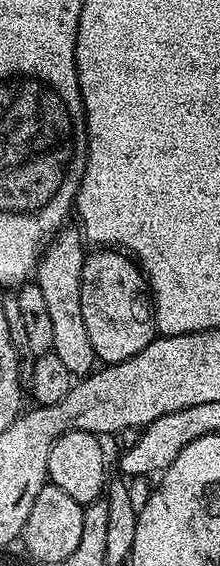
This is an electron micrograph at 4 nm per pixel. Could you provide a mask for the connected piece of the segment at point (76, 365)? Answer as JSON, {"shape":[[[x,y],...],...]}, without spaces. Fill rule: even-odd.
{"shape":[[[63,227],[42,253],[36,269],[36,282],[44,293],[44,303],[48,305],[48,314],[52,317],[52,351],[64,366],[68,366],[71,377],[81,378],[90,375],[96,368],[96,357],[92,342],[88,338],[88,329],[84,326],[84,314],[80,314],[80,282],[86,265],[87,253],[84,249],[84,237],[77,227]]]}

